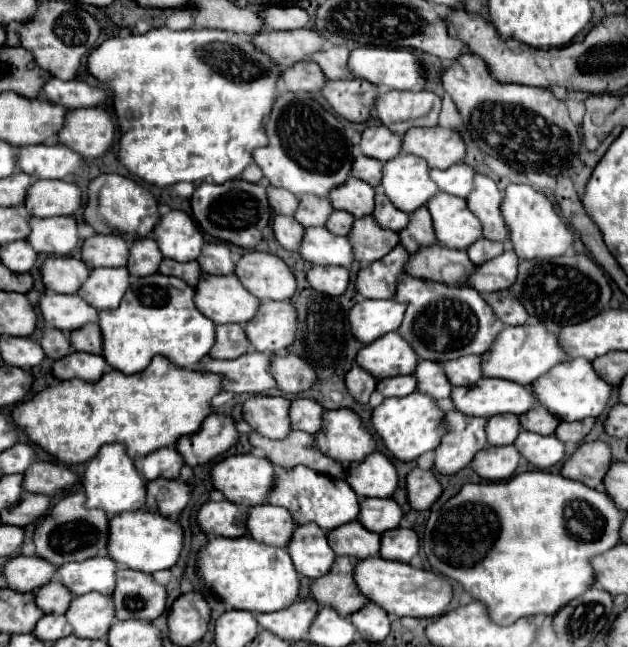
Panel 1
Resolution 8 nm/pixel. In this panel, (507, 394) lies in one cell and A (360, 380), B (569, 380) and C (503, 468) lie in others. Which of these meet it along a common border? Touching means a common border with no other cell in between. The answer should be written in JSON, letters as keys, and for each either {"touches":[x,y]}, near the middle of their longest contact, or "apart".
{"A":"apart","B":{"touches":[532,395]},"C":"apart"}

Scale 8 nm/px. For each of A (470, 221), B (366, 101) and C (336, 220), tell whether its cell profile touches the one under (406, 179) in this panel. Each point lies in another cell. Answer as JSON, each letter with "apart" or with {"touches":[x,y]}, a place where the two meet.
{"A":{"touches":[430,198]},"B":"apart","C":"apart"}

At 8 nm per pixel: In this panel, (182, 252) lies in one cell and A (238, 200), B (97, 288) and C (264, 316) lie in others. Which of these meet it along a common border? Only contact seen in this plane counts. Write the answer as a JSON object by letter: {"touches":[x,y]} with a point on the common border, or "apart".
{"A":{"touches":[196,223]},"B":"apart","C":"apart"}

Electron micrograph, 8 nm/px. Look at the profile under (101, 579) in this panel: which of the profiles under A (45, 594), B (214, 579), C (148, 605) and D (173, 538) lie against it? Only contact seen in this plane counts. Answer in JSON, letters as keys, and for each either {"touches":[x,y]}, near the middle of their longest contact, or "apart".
{"A":{"touches":[65,586]},"B":"apart","C":{"touches":[115,582]},"D":{"touches":[112,559]}}

